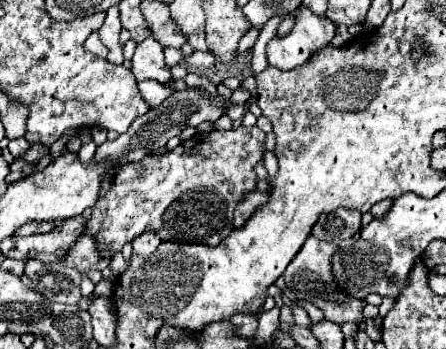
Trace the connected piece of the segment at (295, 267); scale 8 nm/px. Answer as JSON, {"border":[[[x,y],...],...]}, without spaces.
{"border":[[[309,235],[305,245],[301,247],[301,251],[295,255],[295,259],[287,265],[287,269],[283,273],[285,285],[297,299],[309,301],[315,307],[319,307],[327,321],[333,321],[337,325],[341,325],[345,321],[359,323],[363,319],[363,301],[357,301],[355,297],[341,293],[335,287],[335,281],[333,281],[333,275],[331,275],[331,255],[335,253],[335,249],[337,247],[333,243],[319,241],[313,235]]]}

